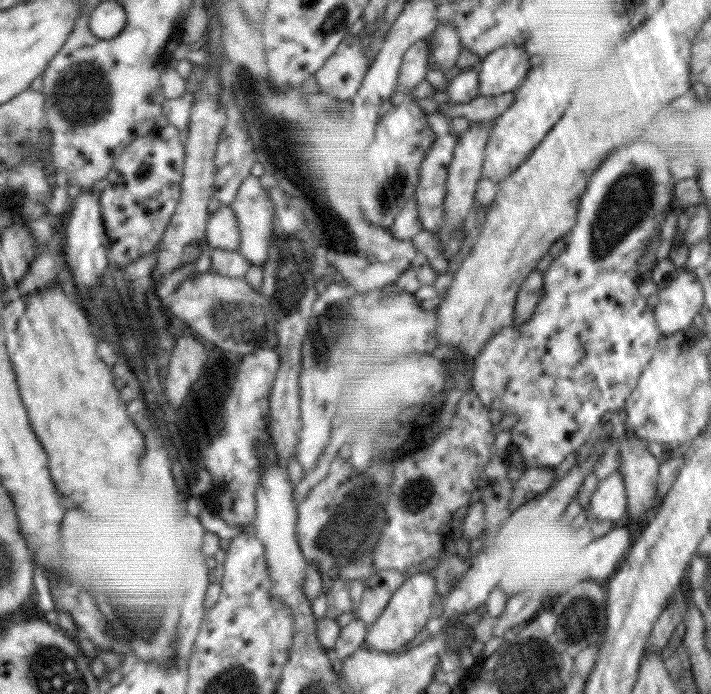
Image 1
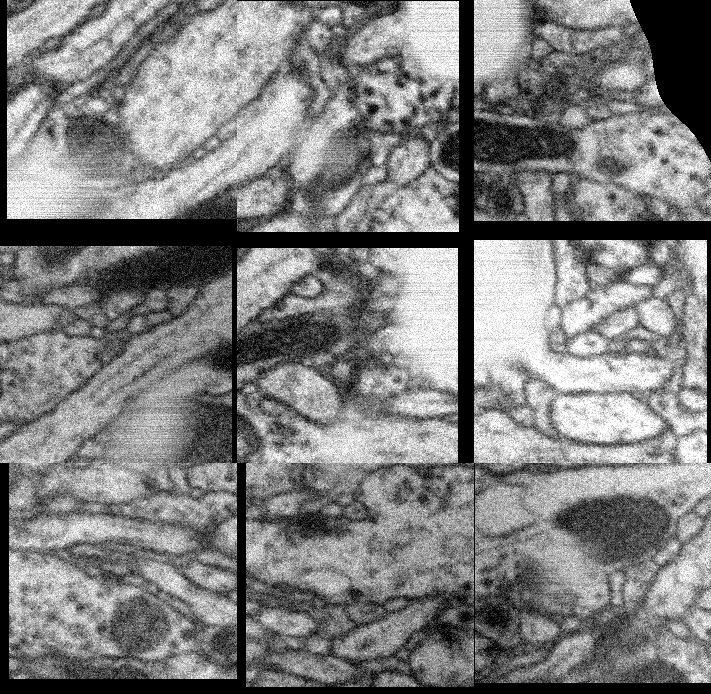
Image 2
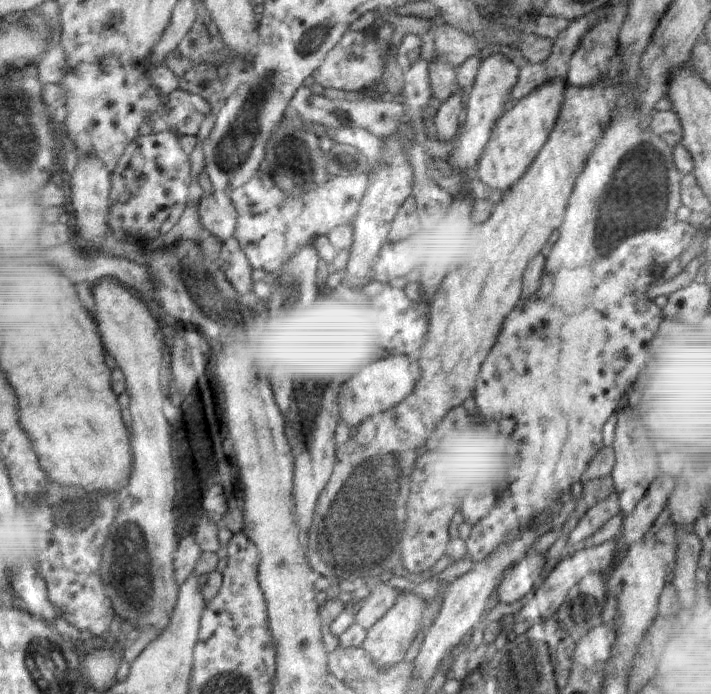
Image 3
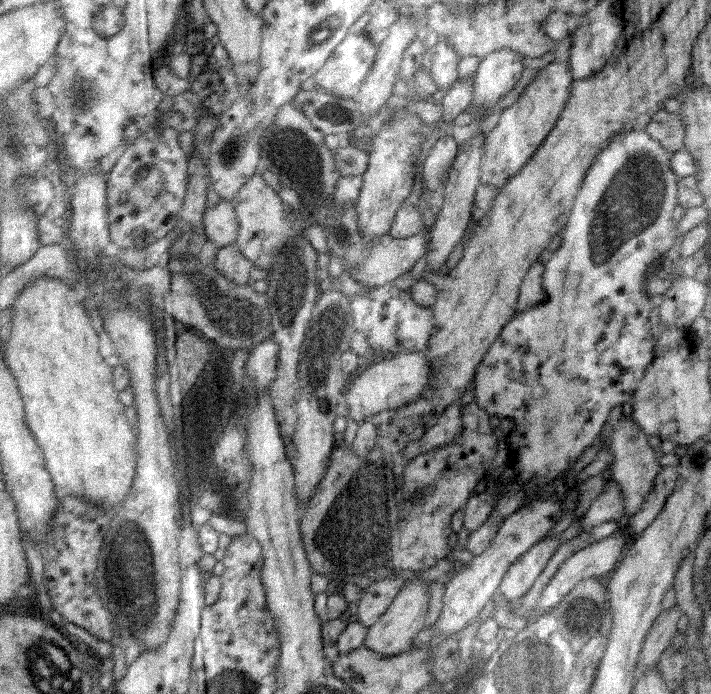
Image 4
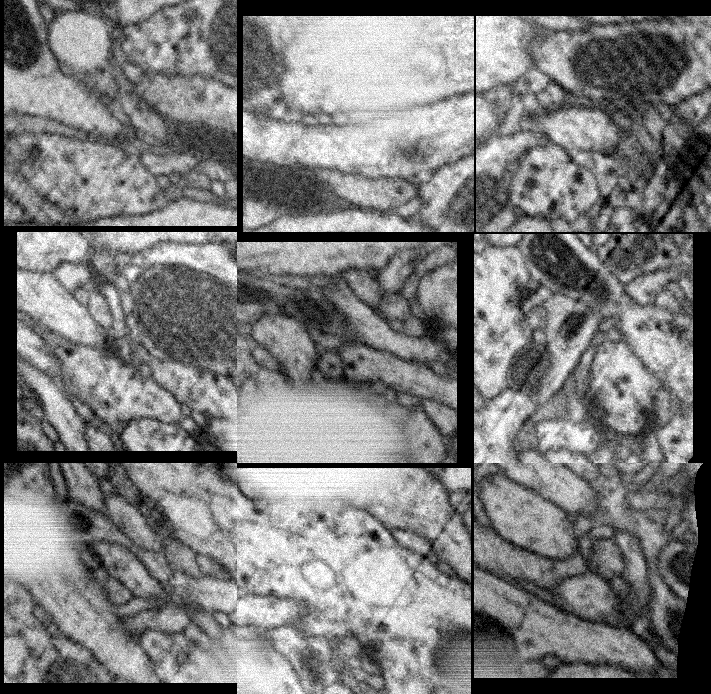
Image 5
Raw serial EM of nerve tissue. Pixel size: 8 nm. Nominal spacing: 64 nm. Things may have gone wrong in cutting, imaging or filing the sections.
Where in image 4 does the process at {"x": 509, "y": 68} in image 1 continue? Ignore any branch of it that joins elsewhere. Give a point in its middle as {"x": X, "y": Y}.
{"x": 498, "y": 74}

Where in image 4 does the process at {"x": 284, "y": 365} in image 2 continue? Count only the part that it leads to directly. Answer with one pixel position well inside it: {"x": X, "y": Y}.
{"x": 391, "y": 385}

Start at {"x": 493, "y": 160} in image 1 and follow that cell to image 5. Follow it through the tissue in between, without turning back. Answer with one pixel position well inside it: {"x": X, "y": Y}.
{"x": 518, "y": 514}

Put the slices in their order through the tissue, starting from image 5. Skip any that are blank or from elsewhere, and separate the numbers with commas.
5, 2, 3, 4, 1

